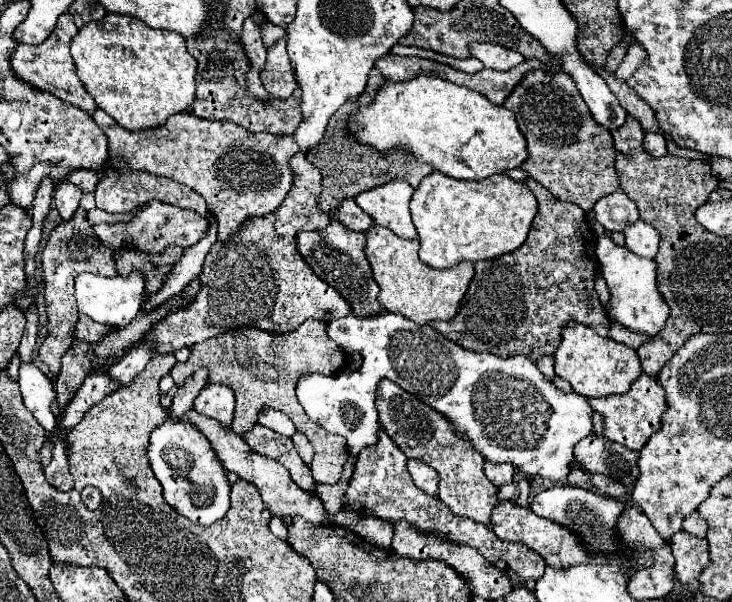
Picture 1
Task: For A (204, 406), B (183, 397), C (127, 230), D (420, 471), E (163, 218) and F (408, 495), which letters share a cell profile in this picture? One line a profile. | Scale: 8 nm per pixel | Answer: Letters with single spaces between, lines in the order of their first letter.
A
B
C E
D
F

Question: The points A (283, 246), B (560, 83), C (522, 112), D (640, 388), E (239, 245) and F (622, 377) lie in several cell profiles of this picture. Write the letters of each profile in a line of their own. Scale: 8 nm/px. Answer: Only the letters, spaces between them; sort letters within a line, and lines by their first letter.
A E
B C
D
F

